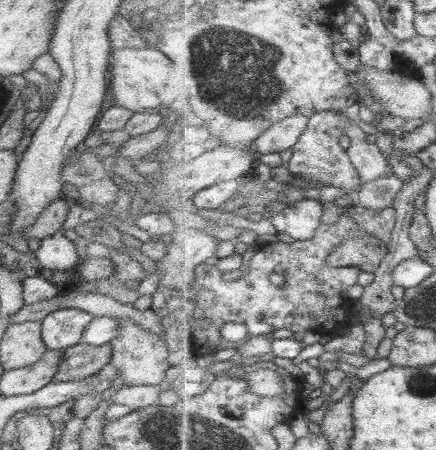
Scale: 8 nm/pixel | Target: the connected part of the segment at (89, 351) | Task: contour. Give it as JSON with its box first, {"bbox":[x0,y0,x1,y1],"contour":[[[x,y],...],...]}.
{"bbox":[53,342,112,382],"contour":[[[79,342],[63,350],[59,371],[53,382],[69,382],[86,379],[99,373],[112,360],[111,343],[93,346]]]}

